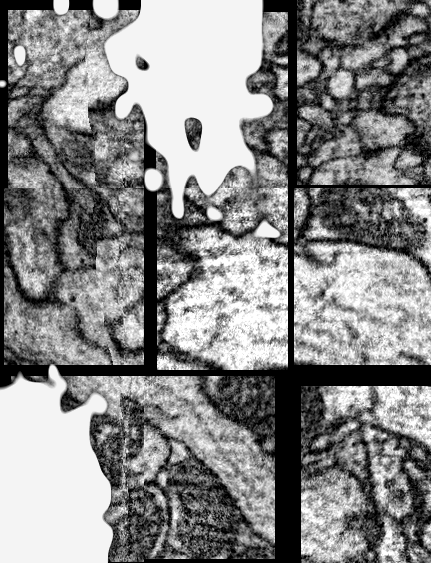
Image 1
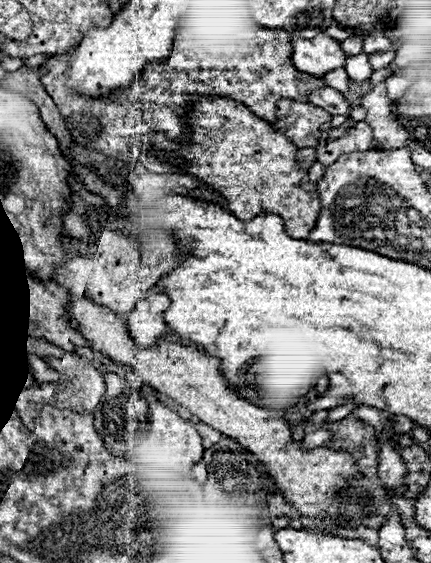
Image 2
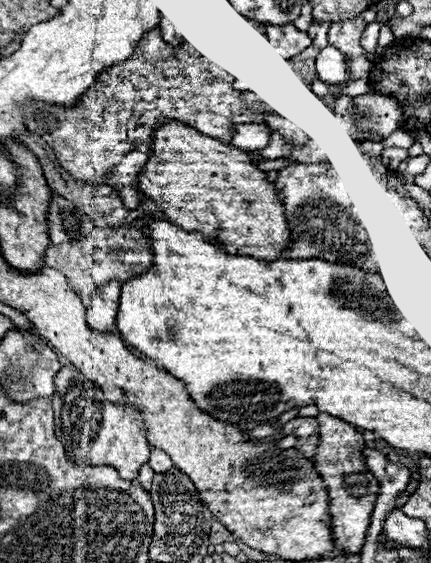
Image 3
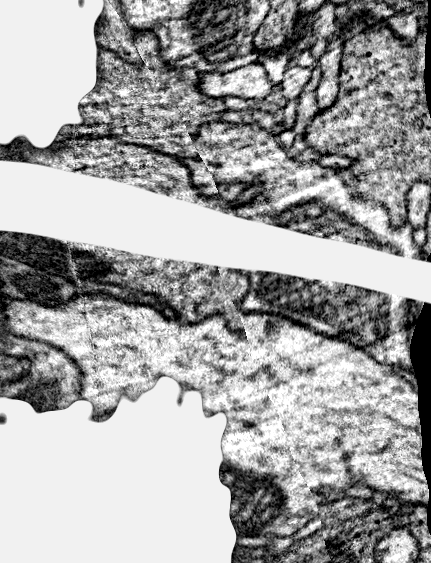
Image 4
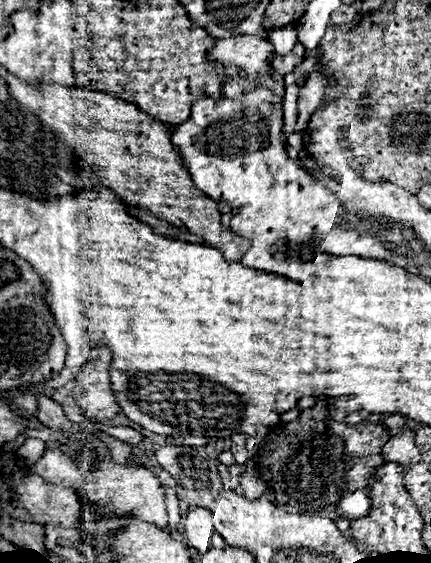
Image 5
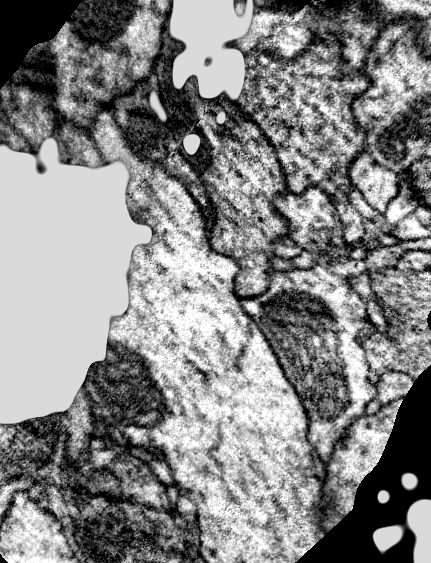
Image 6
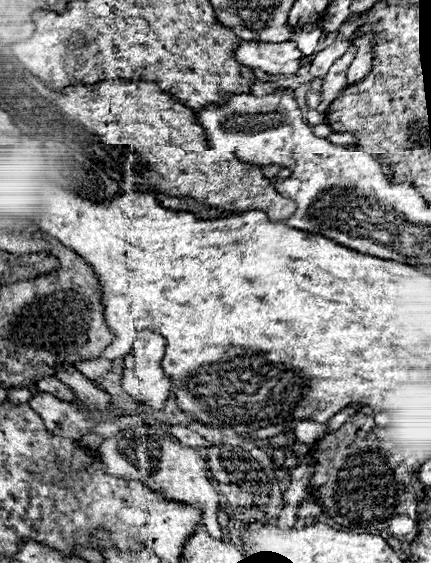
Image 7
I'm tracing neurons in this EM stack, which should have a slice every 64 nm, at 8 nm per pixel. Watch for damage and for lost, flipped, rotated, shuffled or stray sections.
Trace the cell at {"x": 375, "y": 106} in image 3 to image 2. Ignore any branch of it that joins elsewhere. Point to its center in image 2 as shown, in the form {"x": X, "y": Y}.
{"x": 389, "y": 132}

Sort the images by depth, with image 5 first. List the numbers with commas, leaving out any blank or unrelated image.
5, 7, 4, 6, 2, 1, 3

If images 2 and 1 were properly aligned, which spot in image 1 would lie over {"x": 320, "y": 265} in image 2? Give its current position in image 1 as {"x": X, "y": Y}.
{"x": 304, "y": 264}

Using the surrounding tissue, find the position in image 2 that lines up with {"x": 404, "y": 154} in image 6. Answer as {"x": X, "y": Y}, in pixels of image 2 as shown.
{"x": 319, "y": 12}

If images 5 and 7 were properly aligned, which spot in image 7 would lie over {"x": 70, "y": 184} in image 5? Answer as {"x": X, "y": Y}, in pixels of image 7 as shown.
{"x": 113, "y": 179}

